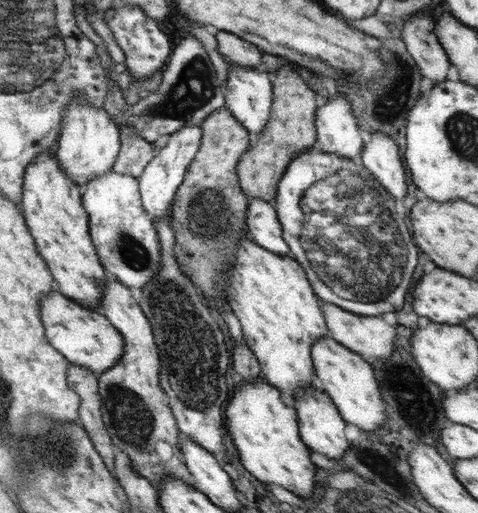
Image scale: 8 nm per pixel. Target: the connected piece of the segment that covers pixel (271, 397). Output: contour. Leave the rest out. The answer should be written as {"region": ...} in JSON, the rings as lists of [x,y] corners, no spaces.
{"region":[[[265,378],[236,387],[225,408],[225,431],[239,452],[243,467],[265,484],[276,483],[298,497],[311,497],[315,487],[315,465],[299,433],[297,411],[279,398],[280,391]]]}

